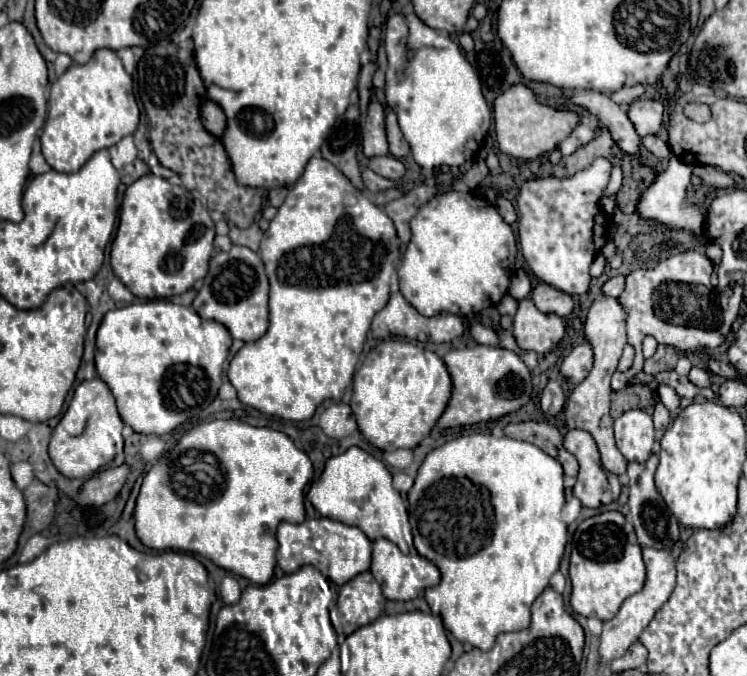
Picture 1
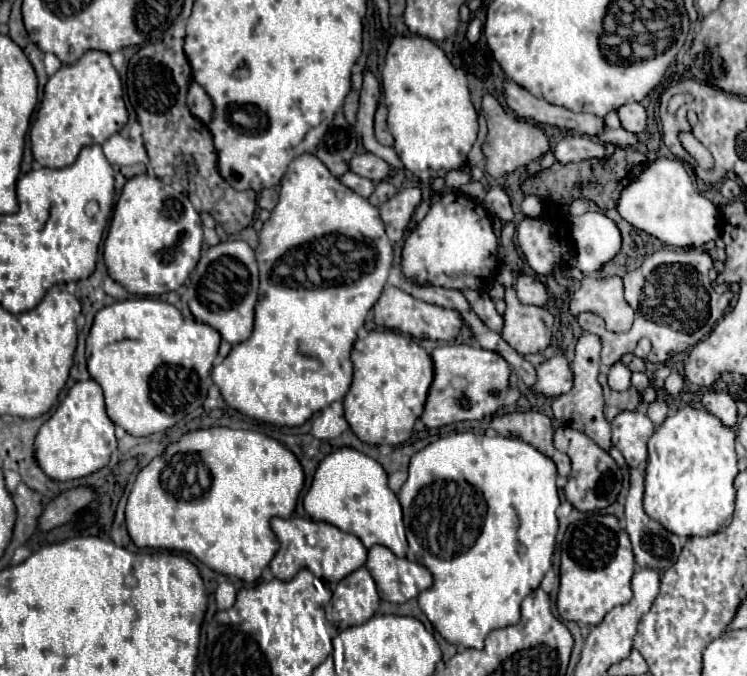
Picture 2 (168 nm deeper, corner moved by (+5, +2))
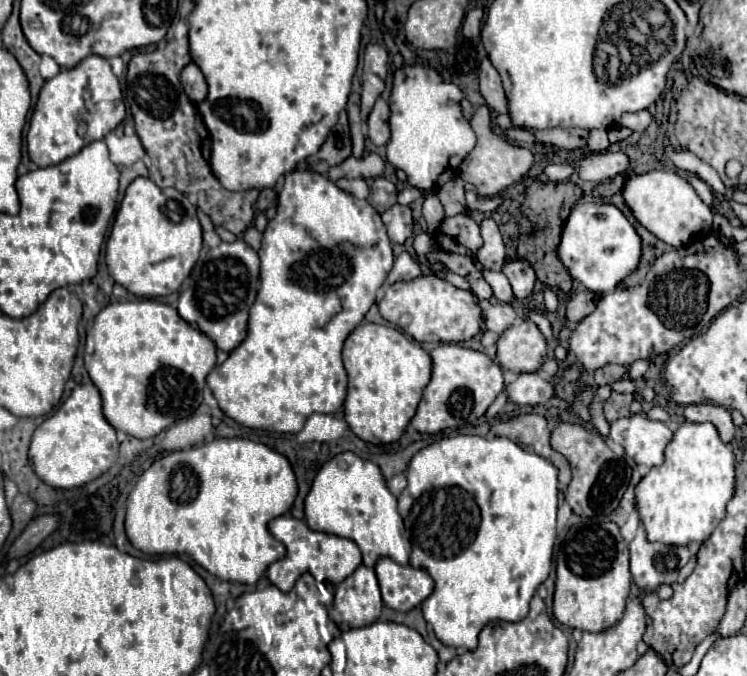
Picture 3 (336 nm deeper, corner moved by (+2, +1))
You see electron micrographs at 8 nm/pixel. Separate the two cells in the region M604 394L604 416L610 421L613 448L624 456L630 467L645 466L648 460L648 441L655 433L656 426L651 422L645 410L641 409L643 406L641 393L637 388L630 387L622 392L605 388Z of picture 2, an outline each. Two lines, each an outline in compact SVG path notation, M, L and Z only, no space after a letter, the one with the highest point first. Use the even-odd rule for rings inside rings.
M634 387L622 392L605 388L604 394L604 416L608 421L613 421L623 411L641 410L643 406L641 393Z
M645 410L623 411L610 421L612 445L624 456L627 465L641 468L648 460L648 441L656 426Z

